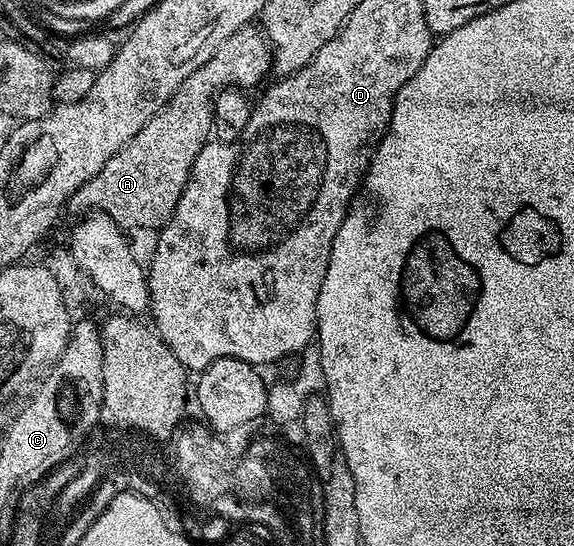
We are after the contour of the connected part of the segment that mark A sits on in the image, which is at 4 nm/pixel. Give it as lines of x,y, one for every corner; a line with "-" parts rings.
250,25
231,33
231,37
227,37
227,41
223,41
223,45
219,45
219,49
211,53
211,58
203,61
203,65
199,65
199,69
195,69
195,73
191,73
191,77
183,81
183,85
179,85
171,101
167,101
167,105
159,109
159,113
155,113
155,117
151,117
151,121
147,121
147,125
143,125
143,129
139,129
139,133
135,133
135,137
131,137
131,141
127,141
127,145
123,145
123,149
119,149
119,153
115,153
115,157
111,157
111,161
107,161
107,165
103,165
103,169
95,173
95,177
91,177
91,181
87,181
69,198
68,210
73,210
77,217
86,213
106,215
126,233
156,232
165,227
175,213
175,205
179,205
179,197
193,174
195,157
199,157
206,143
210,142
213,131
213,103
218,95
226,89
260,88
266,82
265,74
270,74
272,63
273,53
264,31

